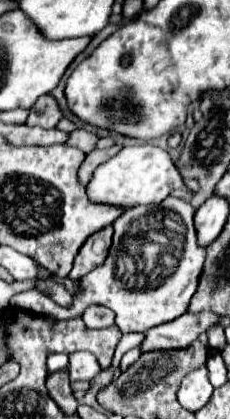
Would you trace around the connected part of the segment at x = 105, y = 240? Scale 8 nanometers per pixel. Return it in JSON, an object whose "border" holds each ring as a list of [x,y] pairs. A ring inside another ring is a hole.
{"border":[[[106,226],[100,232],[92,234],[86,240],[86,246],[82,246],[82,250],[78,252],[78,258],[74,260],[74,268],[70,272],[70,280],[80,280],[90,270],[100,266],[104,262],[104,258],[108,256],[110,244],[112,244],[112,226]]]}

